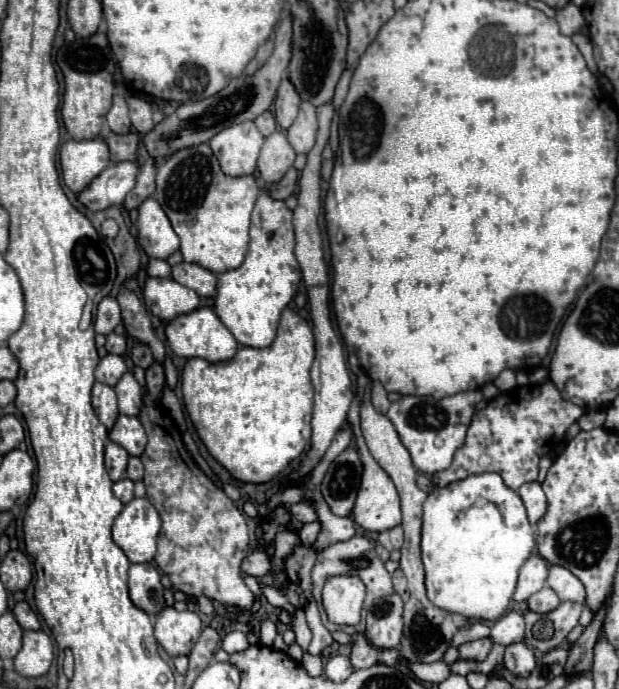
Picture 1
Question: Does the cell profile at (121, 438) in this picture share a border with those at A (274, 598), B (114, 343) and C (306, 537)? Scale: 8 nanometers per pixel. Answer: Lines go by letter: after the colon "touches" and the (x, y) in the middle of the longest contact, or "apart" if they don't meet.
A: apart
B: apart
C: apart

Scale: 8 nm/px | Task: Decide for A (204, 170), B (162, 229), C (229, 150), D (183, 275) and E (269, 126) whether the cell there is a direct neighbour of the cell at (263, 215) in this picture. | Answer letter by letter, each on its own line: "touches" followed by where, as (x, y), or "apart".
A: touches (249, 236)
B: apart
C: apart
D: touches (216, 286)
E: apart

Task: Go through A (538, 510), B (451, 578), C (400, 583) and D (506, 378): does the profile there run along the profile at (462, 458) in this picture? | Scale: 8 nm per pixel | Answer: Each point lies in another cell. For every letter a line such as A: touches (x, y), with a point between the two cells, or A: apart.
A: touches (525, 483)
B: touches (480, 473)
C: apart
D: touches (509, 389)

